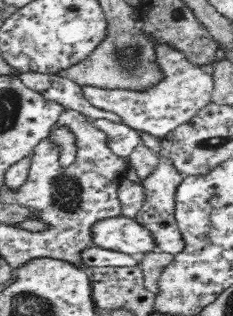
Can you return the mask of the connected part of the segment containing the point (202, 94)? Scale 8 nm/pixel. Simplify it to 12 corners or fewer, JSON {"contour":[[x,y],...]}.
{"contour":[[158,45],[148,93],[84,87],[92,107],[158,139],[210,104],[213,79]]}

